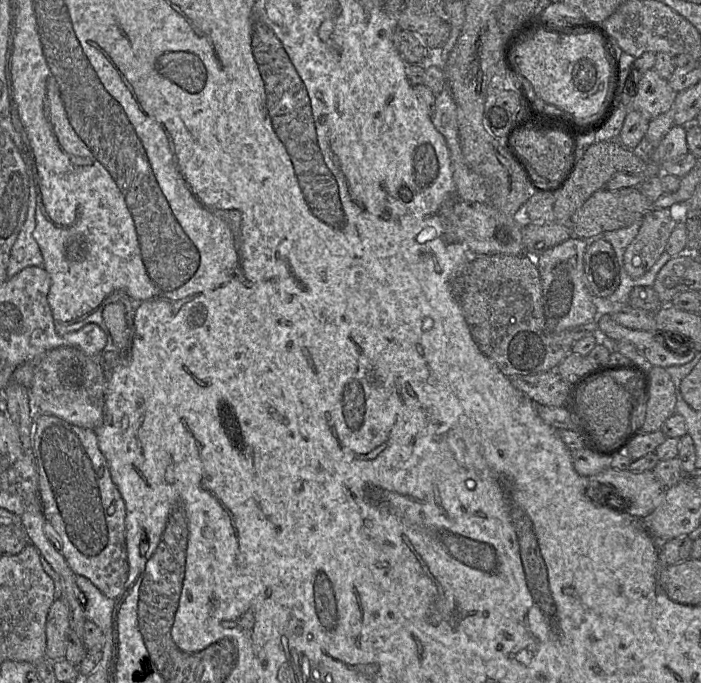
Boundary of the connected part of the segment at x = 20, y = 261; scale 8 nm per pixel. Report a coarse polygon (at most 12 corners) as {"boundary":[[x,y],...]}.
{"boundary":[[30,180],[25,222],[14,242],[7,277],[44,260],[34,238],[37,194]]}

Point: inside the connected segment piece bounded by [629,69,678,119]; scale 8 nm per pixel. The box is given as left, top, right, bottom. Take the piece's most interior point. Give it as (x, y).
(654, 96)

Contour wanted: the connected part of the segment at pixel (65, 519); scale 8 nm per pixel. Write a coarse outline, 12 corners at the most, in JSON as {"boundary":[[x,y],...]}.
{"boundary":[[43,414],[44,515],[75,575],[125,591],[124,500],[95,430]]}

